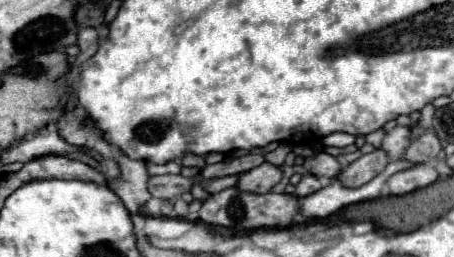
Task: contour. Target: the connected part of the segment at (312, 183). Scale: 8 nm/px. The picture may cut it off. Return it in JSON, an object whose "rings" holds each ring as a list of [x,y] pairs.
{"rings":[[[303,175],[303,179],[295,187],[295,195],[297,197],[307,197],[307,195],[319,191],[319,189],[321,189],[321,183],[319,183],[319,179],[315,175]]]}

